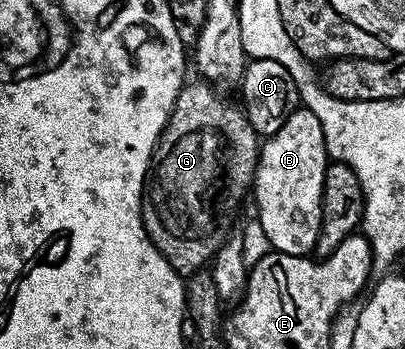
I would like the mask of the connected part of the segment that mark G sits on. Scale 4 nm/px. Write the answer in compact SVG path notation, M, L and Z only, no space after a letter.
M195 79L195 82L184 84L183 89L177 95L177 99L171 108L169 119L165 123L165 127L161 131L161 135L155 144L155 150L151 156L151 166L147 169L147 180L143 182L143 226L147 232L147 238L157 247L157 251L161 251L161 255L165 255L167 262L176 269L180 275L190 275L204 268L215 256L215 253L223 245L223 240L227 236L229 230L228 223L222 221L219 216L226 211L227 205L227 180L231 180L231 197L235 201L239 201L243 197L243 192L252 188L255 179L255 168L259 162L259 146L261 138L259 134L253 131L253 127L249 123L249 119L243 113L242 108L226 105L221 98L218 97L216 86L202 80Z

